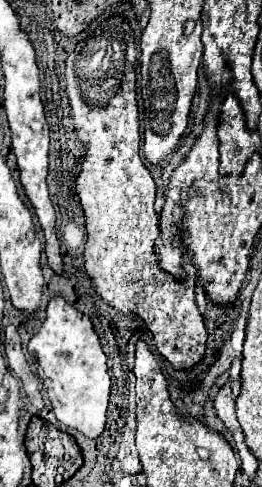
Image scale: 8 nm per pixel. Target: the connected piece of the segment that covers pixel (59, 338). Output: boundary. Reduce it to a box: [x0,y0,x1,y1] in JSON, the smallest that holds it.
[29,297,111,437]

